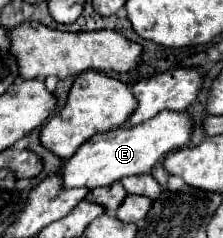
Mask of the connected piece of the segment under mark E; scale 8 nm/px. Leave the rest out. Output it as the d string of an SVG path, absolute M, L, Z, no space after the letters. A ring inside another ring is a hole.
M162 111L148 123L140 123L140 127L128 127L128 131L112 129L106 133L98 133L88 139L84 145L76 149L76 153L64 161L60 167L62 187L106 187L112 185L128 175L142 175L150 173L152 167L170 151L180 149L188 143L192 131L192 119L186 111Z

